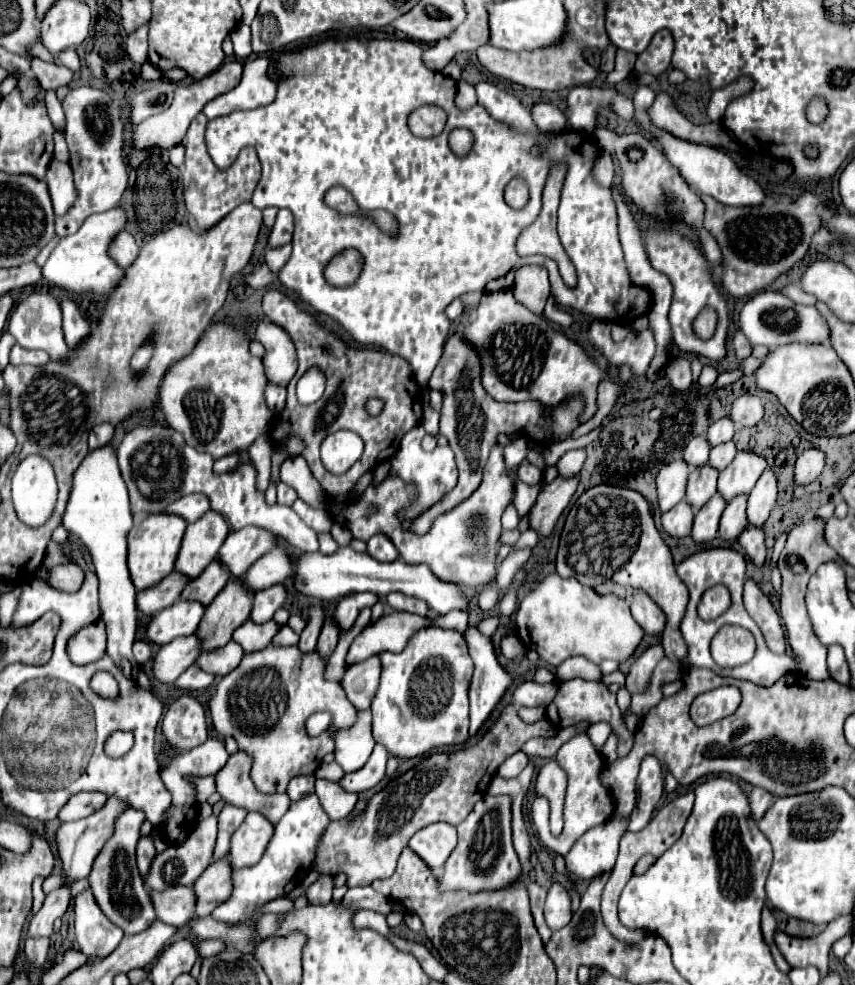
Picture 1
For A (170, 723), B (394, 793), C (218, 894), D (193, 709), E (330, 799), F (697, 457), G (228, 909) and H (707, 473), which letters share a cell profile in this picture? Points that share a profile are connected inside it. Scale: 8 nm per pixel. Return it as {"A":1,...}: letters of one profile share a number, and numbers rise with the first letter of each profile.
{"A":1,"B":2,"C":3,"D":1,"E":4,"F":5,"G":6,"H":7}

